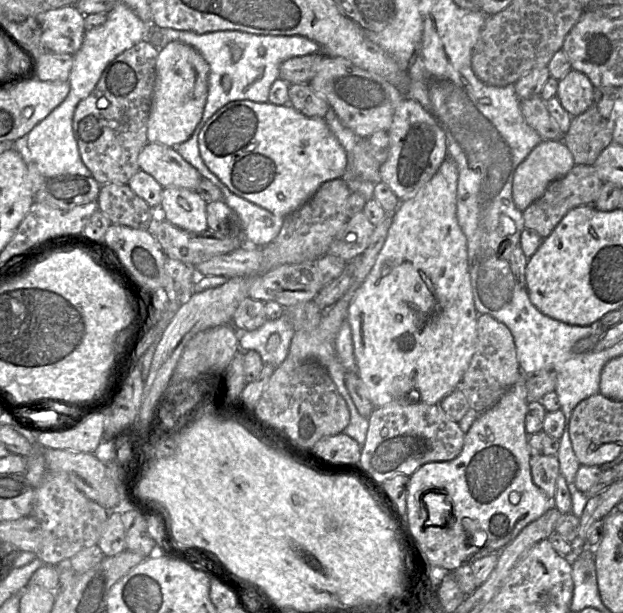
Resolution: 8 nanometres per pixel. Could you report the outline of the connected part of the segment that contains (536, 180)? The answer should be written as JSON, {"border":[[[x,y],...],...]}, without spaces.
{"border":[[[542,140],[515,170],[512,183],[515,206],[523,212],[543,195],[551,182],[565,176],[574,165],[564,142]]]}

